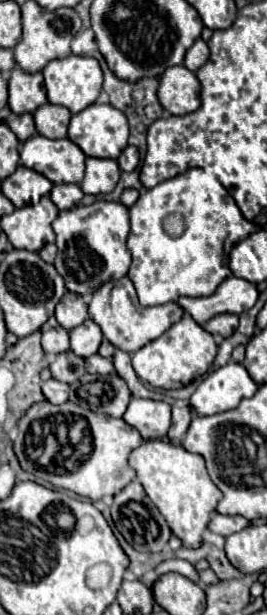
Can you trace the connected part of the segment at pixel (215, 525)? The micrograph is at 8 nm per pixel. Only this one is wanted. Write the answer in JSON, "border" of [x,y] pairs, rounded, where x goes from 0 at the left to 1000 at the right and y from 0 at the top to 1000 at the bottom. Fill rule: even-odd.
{"border":[[[801,834],[794,844],[787,844],[779,860],[787,860],[794,867],[816,867],[816,870],[854,873],[854,870],[869,870],[869,867],[884,867],[884,863],[906,863],[906,860],[929,857],[929,854],[936,854],[936,847],[914,844],[914,841],[891,841],[891,837],[884,837],[884,841],[854,841],[854,837]]]}

